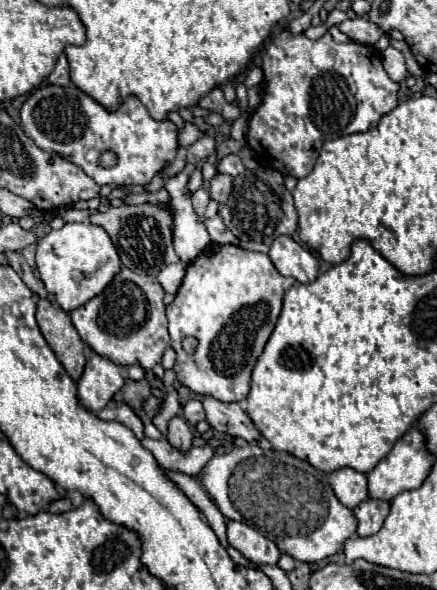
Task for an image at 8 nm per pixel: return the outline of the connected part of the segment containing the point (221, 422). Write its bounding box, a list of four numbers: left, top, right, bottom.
[203,396,259,442]

